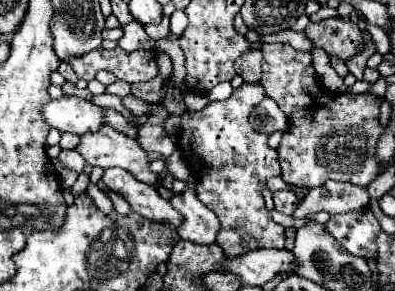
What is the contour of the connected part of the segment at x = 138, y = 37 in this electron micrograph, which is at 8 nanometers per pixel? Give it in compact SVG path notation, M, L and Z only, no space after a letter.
M131 21L127 25L123 25L123 39L119 43L125 43L127 51L133 51L133 45L141 45L145 49L155 49L155 41L151 41L147 37L147 33L143 31L143 25L137 21Z

